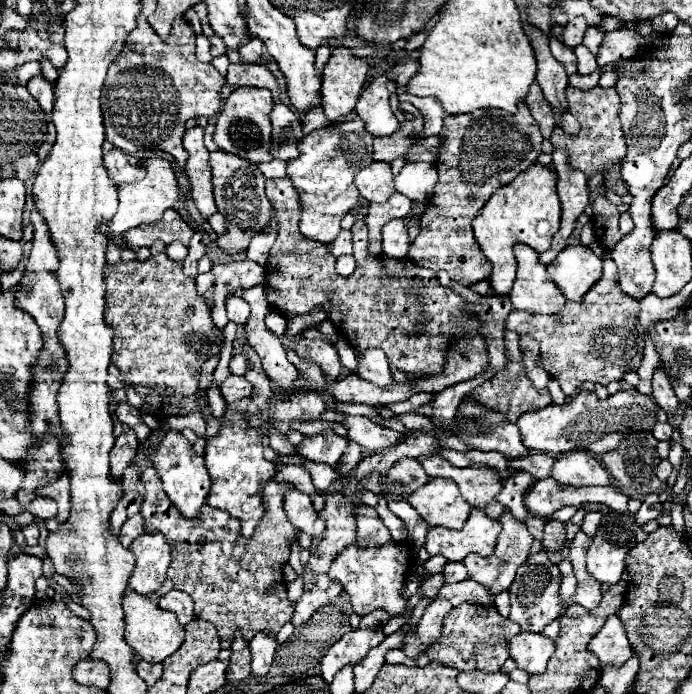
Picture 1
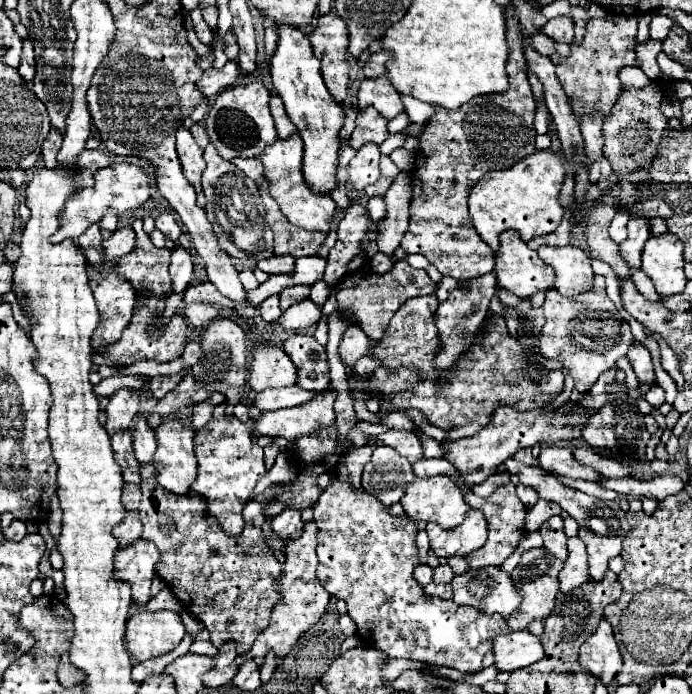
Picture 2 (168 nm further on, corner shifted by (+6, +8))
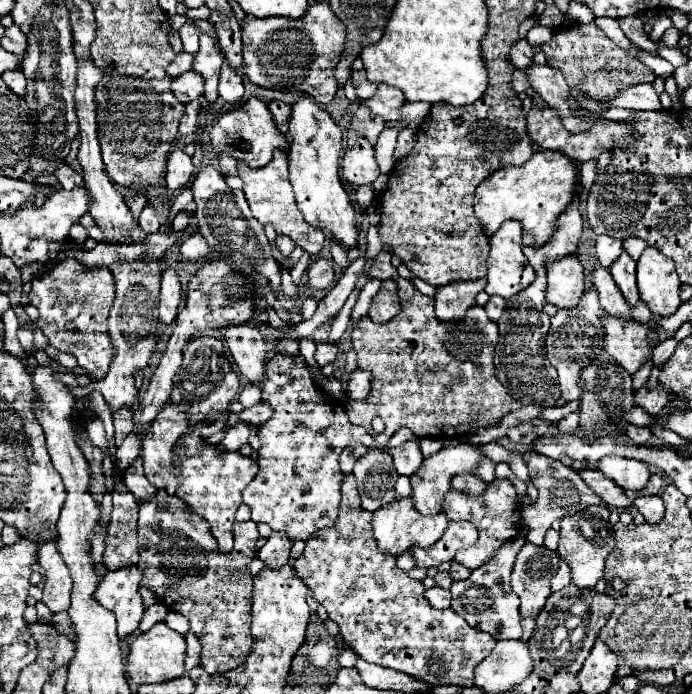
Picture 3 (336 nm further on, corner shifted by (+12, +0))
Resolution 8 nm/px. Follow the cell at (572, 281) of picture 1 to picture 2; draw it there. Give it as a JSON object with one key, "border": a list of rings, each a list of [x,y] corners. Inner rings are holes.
{"border":[[[540,247],[538,255],[554,269],[554,289],[560,295],[572,297],[590,291],[594,273],[590,267],[590,257],[580,247]]]}

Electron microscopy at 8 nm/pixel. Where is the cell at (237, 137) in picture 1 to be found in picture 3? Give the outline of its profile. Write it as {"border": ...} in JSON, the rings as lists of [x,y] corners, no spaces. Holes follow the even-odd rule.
{"border":[[[250,97],[238,109],[222,113],[220,119],[210,129],[210,145],[218,157],[222,153],[226,153],[238,161],[246,161],[250,167],[264,167],[266,163],[270,163],[272,153],[278,147],[288,149],[284,135],[280,135],[280,131],[274,127],[268,105],[264,101],[260,101],[258,97]]]}

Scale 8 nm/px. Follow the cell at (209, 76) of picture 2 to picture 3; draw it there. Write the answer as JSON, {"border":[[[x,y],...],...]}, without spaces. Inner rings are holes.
{"border":[[[188,71],[180,77],[176,77],[176,81],[172,83],[172,91],[176,95],[178,101],[188,103],[194,99],[202,99],[204,97],[204,79],[200,79],[200,75],[196,75],[194,71]]]}

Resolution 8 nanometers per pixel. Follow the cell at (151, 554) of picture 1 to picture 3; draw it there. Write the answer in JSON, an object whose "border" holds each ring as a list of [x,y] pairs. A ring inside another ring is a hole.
{"border":[[[122,567],[120,571],[106,571],[94,597],[102,607],[116,613],[120,637],[126,637],[138,629],[138,623],[144,613],[138,567]]]}

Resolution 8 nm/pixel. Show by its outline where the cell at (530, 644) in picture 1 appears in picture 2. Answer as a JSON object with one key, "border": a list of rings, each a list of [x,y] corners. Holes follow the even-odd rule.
{"border":[[[510,631],[494,637],[494,667],[498,671],[516,671],[528,667],[544,657],[542,643],[528,631]]]}

